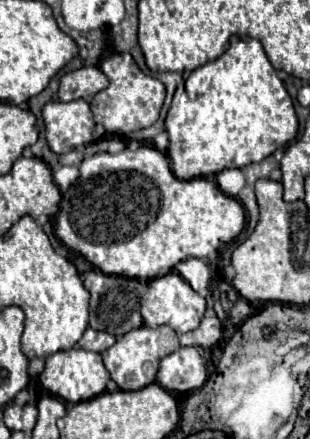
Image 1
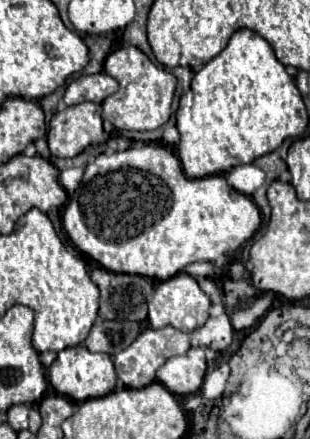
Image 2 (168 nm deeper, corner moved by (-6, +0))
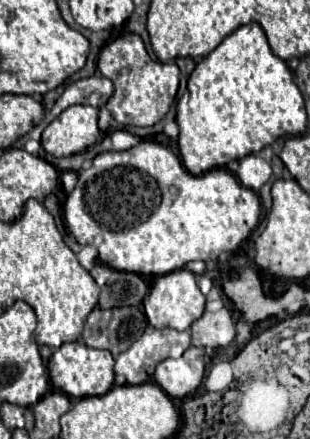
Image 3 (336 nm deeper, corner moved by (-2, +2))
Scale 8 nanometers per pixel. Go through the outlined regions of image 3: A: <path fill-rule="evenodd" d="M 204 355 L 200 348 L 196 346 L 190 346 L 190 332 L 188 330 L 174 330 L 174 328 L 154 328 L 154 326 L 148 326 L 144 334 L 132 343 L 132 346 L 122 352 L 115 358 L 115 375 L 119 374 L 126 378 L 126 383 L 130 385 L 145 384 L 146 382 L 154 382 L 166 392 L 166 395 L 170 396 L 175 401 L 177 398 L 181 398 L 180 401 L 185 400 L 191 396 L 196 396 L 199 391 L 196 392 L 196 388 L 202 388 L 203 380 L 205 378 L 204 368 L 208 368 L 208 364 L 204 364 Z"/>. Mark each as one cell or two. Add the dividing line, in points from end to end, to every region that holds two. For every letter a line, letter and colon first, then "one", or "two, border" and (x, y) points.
A: two, border (190, 346), (180, 357), (167, 357), (163, 359), (154, 369), (153, 381)

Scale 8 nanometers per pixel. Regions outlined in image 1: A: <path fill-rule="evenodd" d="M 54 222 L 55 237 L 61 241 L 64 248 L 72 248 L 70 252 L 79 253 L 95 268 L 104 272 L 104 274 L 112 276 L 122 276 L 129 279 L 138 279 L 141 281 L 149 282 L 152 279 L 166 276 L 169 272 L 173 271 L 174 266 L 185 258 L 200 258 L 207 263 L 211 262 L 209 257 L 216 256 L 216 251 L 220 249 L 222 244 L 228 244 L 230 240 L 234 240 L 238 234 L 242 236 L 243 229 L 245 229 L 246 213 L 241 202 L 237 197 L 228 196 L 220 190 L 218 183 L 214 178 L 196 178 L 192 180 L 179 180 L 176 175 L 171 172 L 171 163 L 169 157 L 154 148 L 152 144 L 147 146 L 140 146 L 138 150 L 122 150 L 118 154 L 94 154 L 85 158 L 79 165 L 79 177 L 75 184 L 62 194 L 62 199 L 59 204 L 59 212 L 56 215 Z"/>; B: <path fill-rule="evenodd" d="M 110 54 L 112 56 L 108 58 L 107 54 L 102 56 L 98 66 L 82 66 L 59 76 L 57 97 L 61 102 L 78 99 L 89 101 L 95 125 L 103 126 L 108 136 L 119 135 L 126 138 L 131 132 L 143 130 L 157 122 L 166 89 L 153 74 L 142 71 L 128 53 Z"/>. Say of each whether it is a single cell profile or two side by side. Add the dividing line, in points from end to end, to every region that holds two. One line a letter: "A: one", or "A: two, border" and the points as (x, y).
A: one
B: two, border (98, 66), (108, 80), (108, 84), (89, 101)

